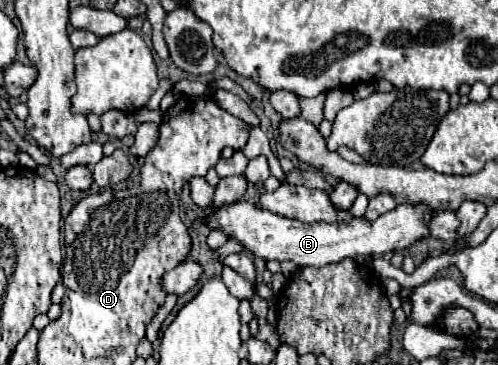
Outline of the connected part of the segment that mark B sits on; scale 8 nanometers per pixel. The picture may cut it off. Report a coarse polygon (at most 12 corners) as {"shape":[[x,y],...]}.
{"shape":[[250,202],[210,208],[262,260],[326,266],[408,248],[432,212],[306,224]]}

